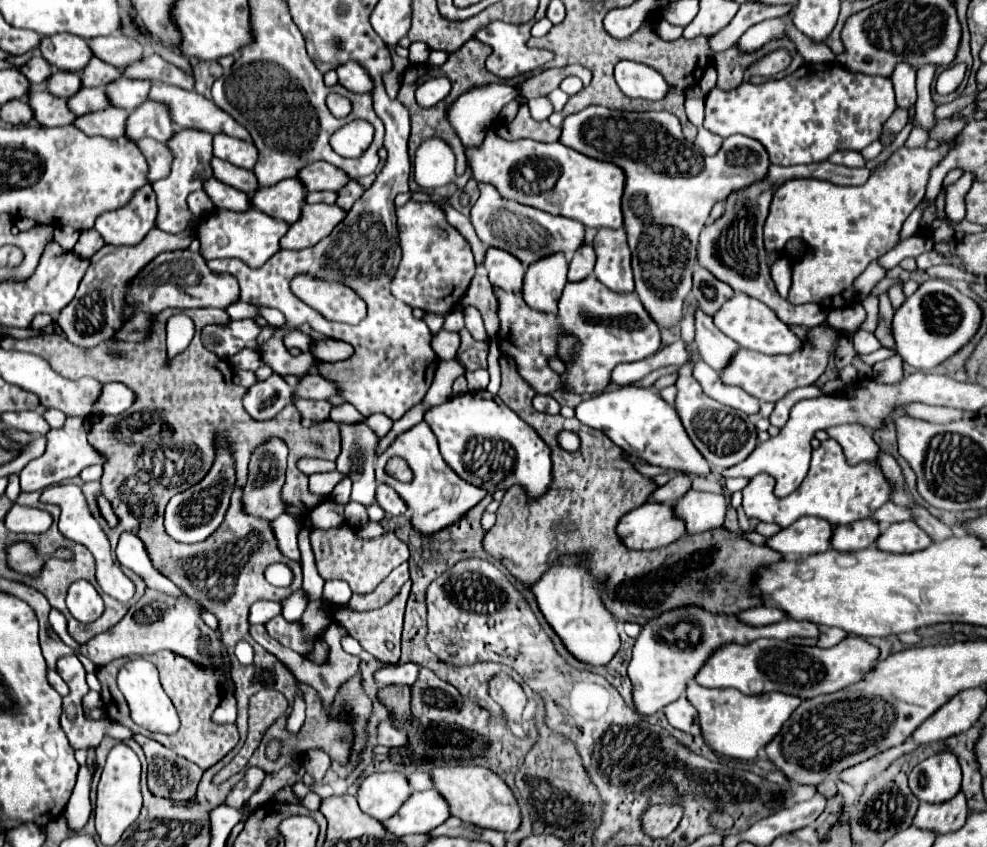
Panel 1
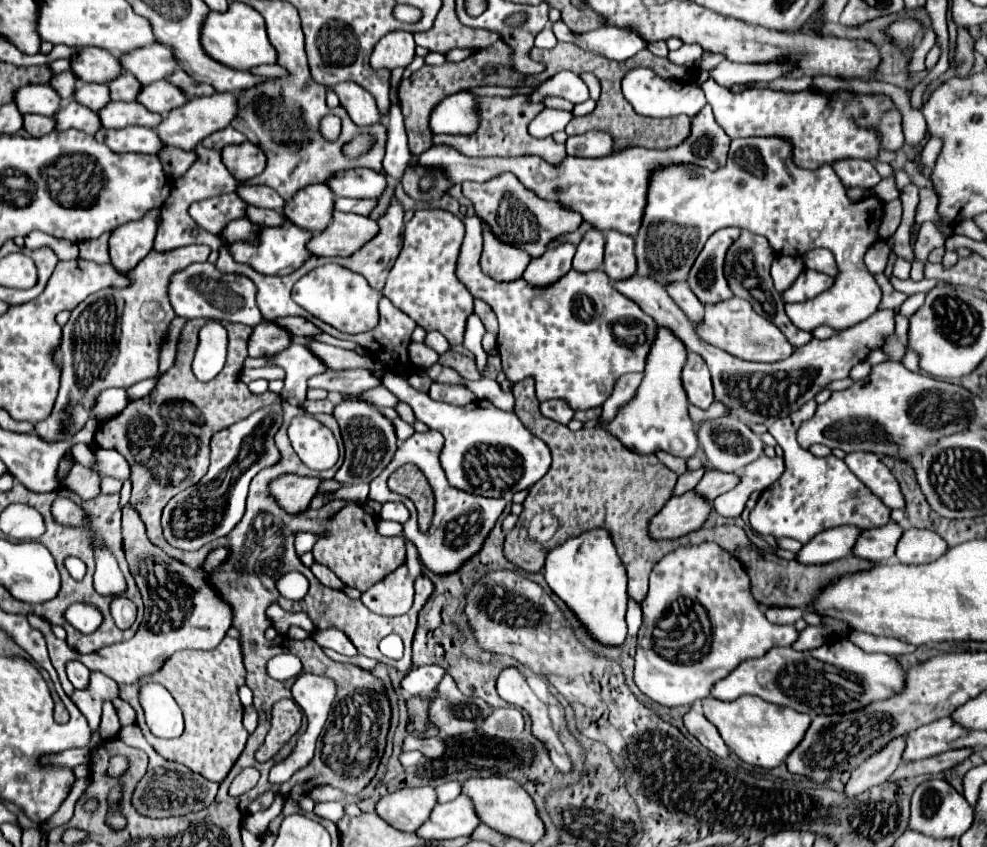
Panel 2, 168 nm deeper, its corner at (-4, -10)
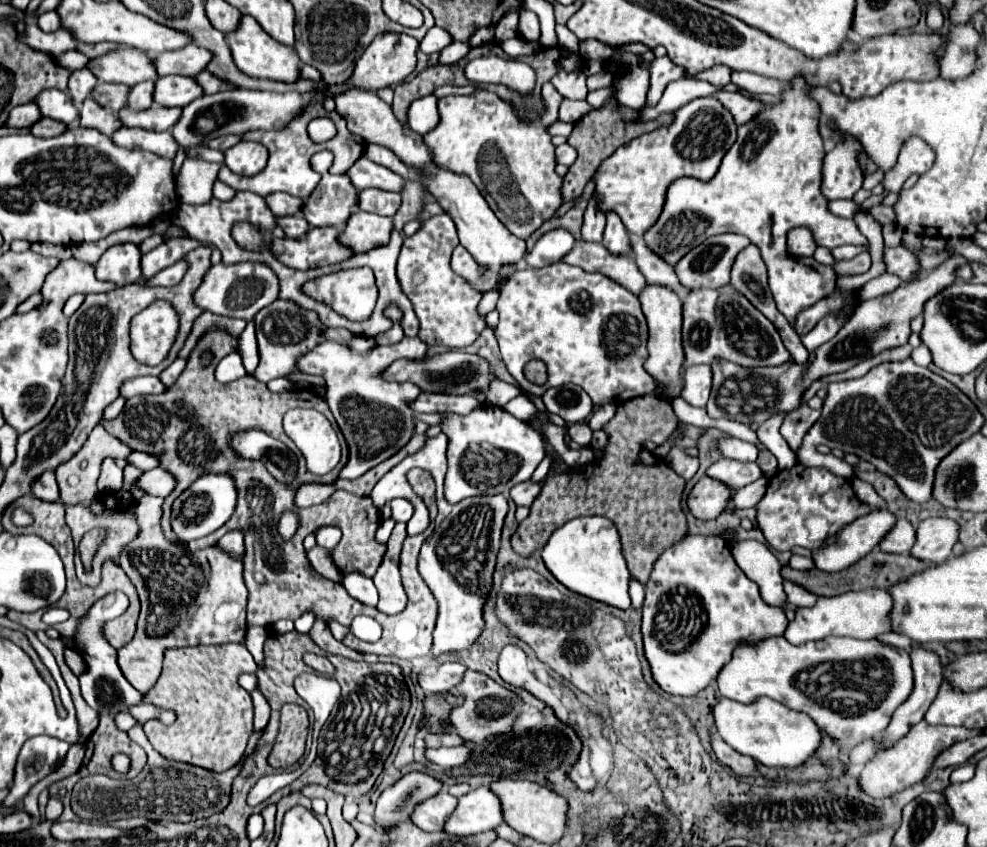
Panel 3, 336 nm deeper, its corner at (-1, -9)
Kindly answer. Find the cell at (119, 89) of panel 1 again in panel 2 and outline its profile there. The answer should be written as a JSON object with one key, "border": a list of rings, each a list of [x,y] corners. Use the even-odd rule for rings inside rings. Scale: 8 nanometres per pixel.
{"border":[[[158,80],[154,84],[148,84],[142,88],[142,92],[138,94],[138,102],[144,104],[148,110],[158,112],[158,114],[168,114],[170,110],[184,106],[186,104],[186,94],[182,92],[182,88],[174,86],[170,80]]]}

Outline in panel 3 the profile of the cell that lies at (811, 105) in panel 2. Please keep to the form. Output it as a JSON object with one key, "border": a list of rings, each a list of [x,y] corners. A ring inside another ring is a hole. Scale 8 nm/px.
{"border":[[[717,91],[715,99],[733,115],[737,127],[749,123],[751,119],[755,119],[763,109],[767,109],[767,103],[761,103],[753,97],[741,95],[741,93],[729,93],[729,91]]]}

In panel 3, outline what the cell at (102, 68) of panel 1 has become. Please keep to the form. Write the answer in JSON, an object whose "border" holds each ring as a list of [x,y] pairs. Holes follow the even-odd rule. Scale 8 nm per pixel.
{"border":[[[141,81],[129,87],[129,97],[127,97],[127,107],[133,111],[141,111],[153,105],[153,97],[151,97],[151,89],[153,89],[153,81]]]}

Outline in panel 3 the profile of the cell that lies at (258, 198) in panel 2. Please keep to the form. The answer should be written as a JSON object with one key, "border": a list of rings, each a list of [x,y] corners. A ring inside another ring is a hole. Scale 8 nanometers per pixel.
{"border":[[[269,193],[265,197],[265,203],[267,207],[277,215],[277,217],[283,217],[283,215],[295,215],[301,211],[301,205],[303,201],[287,195],[287,193]]]}

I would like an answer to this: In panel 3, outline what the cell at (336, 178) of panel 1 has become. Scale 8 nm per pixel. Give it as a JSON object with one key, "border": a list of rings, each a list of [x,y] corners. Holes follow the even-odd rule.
{"border":[[[361,157],[349,171],[347,177],[351,179],[351,183],[355,185],[357,191],[361,189],[383,189],[383,191],[399,191],[403,179],[399,179],[393,171],[389,171],[383,165],[377,165],[365,157]]]}

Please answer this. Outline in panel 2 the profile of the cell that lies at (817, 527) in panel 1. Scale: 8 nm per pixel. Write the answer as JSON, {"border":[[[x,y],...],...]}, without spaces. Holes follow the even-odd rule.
{"border":[[[856,526],[824,530],[818,536],[814,536],[808,544],[802,546],[802,550],[798,552],[798,562],[826,564],[826,562],[834,562],[838,558],[846,558],[852,554],[858,534],[862,534],[862,530],[856,530]]]}

